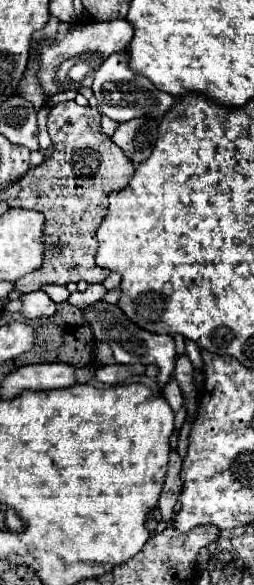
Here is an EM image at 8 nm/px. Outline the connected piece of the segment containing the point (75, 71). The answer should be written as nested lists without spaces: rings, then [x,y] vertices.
[[[113,19],[113,21],[105,21],[105,23],[89,23],[89,25],[71,25],[71,23],[61,23],[59,25],[59,33],[55,39],[49,41],[47,47],[41,49],[41,67],[39,67],[39,81],[45,89],[47,95],[57,93],[61,87],[55,81],[55,77],[51,77],[49,73],[53,73],[65,59],[75,59],[75,65],[71,65],[71,89],[79,89],[79,87],[91,87],[95,71],[99,69],[99,65],[103,65],[103,61],[117,53],[127,49],[129,41],[133,39],[133,27],[127,23],[127,19]]]

